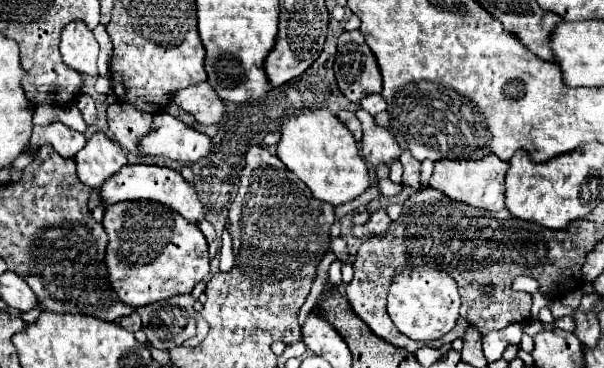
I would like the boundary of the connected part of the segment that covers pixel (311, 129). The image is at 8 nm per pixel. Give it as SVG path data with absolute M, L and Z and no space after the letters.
M316 109L286 119L280 129L276 155L302 183L306 183L316 199L334 207L352 201L370 187L366 161L360 157L352 133L332 111Z

